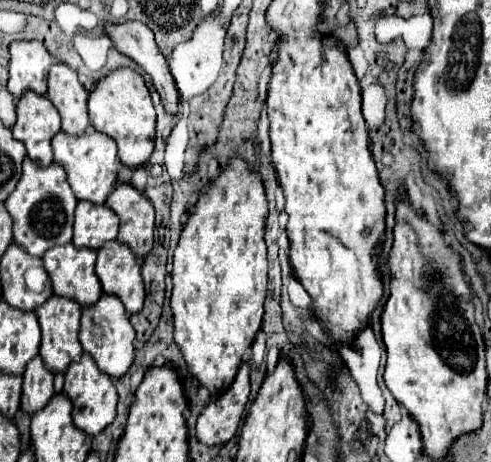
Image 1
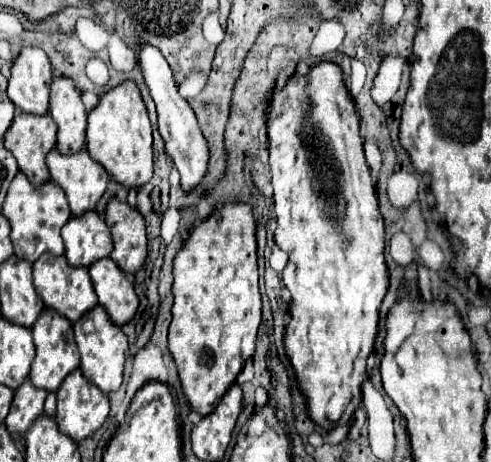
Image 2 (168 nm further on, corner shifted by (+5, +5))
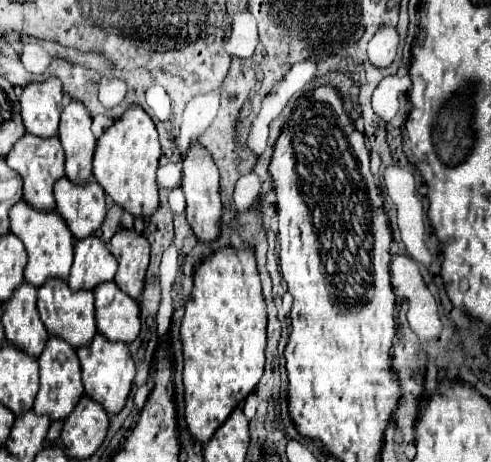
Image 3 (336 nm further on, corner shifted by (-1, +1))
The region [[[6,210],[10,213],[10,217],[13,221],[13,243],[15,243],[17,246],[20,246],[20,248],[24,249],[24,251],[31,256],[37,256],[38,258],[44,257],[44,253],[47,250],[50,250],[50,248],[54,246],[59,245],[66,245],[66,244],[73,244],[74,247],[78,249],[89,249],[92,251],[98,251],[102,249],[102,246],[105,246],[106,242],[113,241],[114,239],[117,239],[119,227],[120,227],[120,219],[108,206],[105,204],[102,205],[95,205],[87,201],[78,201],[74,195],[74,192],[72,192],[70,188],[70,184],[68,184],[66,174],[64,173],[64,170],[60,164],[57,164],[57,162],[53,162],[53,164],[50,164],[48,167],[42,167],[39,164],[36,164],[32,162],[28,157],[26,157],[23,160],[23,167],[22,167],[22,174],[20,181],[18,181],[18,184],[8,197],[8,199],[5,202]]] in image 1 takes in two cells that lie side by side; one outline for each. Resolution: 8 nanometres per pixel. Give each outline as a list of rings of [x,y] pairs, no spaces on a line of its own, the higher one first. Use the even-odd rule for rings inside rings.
[[[26,157],[23,160],[20,181],[18,181],[14,192],[10,194],[5,202],[6,210],[10,213],[13,221],[13,243],[24,249],[26,253],[38,258],[44,257],[44,253],[54,246],[71,243],[75,208],[78,202],[60,164],[53,162],[48,167],[42,167]]]
[[[79,201],[75,208],[71,244],[78,249],[98,251],[106,242],[117,239],[119,227],[120,219],[105,204],[95,205],[87,201]]]

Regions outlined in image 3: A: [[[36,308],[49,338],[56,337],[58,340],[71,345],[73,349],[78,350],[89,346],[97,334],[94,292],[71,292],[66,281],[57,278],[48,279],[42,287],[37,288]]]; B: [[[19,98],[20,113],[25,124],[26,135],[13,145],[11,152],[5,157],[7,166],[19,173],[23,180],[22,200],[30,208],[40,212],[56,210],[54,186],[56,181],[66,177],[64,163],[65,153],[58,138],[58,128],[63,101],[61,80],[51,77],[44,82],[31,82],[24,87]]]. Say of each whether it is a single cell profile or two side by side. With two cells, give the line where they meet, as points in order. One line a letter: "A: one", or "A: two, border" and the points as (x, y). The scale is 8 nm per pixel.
A: one
B: two, border (26, 133), (30, 132), (43, 138), (57, 136)

